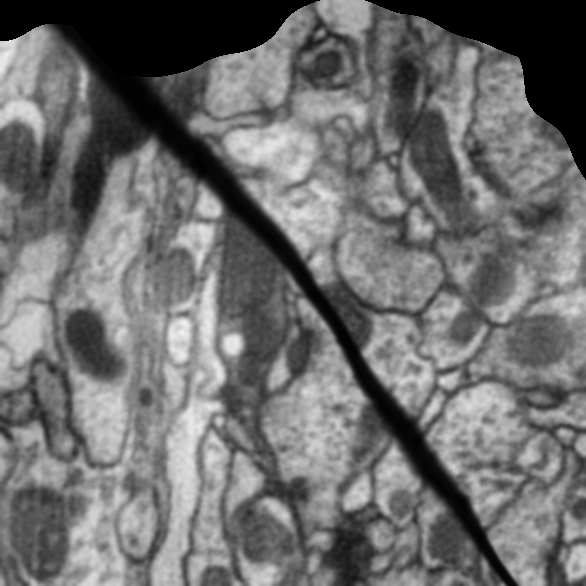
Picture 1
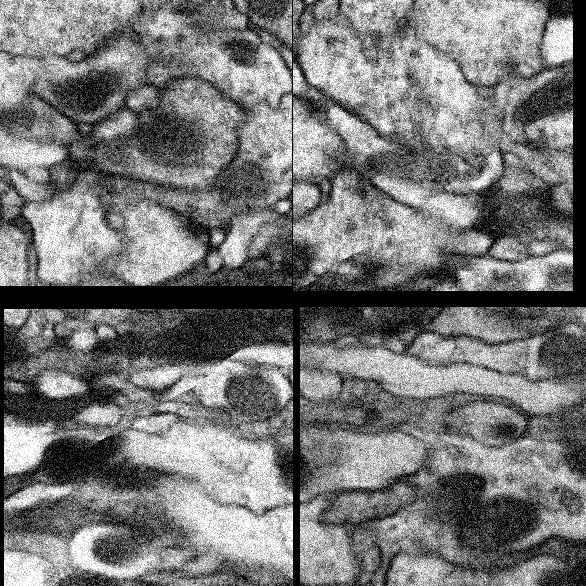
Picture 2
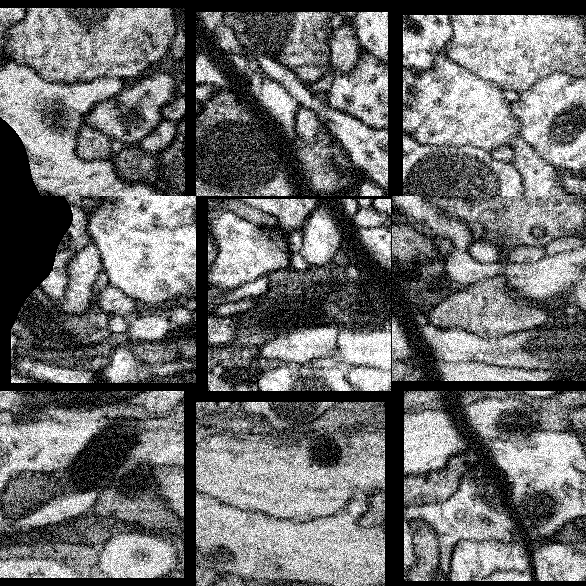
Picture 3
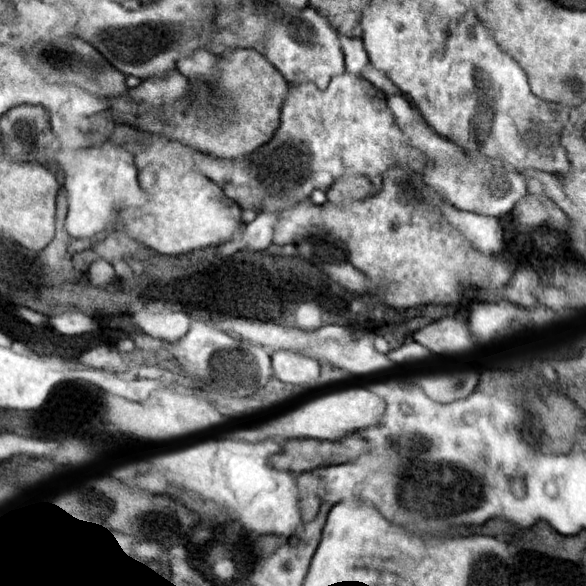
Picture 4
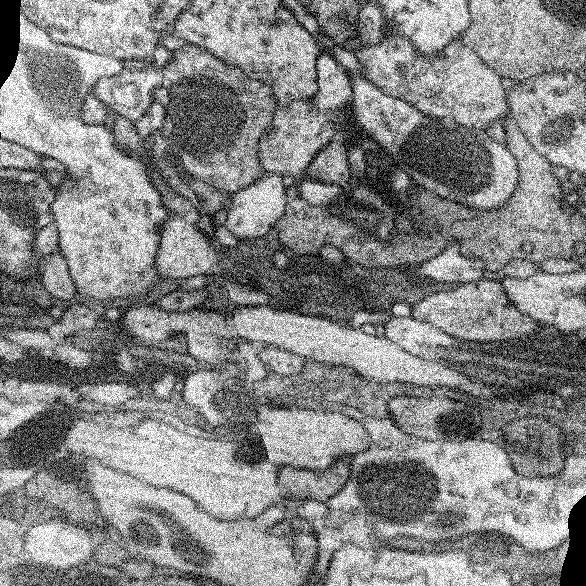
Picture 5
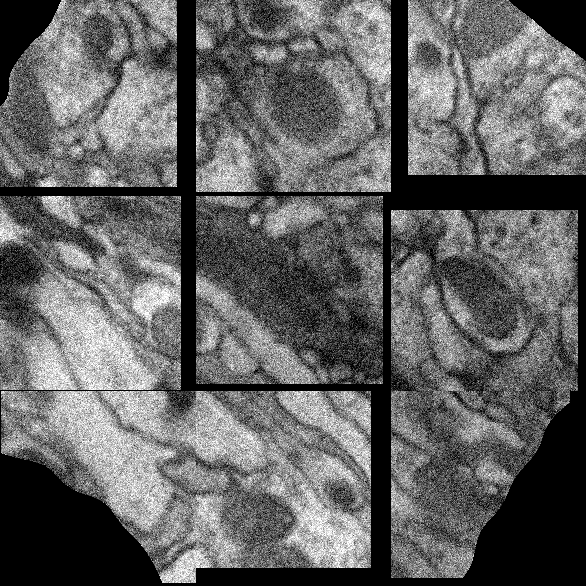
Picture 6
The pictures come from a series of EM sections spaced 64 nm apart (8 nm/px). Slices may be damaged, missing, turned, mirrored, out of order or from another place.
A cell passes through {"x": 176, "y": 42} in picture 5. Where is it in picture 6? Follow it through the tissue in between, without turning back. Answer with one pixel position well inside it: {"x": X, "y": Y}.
{"x": 330, "y": 40}

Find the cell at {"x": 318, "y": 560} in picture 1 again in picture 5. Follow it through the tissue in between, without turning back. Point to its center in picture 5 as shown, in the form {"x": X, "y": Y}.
{"x": 555, "y": 266}

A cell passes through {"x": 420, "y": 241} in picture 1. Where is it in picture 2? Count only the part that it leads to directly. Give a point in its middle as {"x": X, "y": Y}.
{"x": 147, "y": 97}

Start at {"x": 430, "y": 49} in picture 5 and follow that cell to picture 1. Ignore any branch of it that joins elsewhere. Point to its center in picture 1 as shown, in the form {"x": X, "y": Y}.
{"x": 539, "y": 457}

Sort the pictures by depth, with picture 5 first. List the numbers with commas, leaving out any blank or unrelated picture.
5, 3, 6, 2, 4, 1

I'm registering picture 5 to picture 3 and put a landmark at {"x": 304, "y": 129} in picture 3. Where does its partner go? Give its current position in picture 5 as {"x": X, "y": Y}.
{"x": 327, "y": 83}

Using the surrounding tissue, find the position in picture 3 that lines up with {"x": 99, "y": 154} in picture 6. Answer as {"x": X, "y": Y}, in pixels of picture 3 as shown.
{"x": 139, "y": 308}

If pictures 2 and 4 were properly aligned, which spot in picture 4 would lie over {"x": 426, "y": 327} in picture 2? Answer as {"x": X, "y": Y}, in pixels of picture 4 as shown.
{"x": 414, "y": 336}

